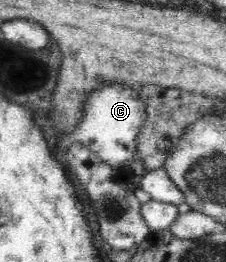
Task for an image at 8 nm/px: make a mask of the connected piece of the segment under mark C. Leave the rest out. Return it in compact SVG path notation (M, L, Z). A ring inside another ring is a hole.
M112 84L88 94L82 106L82 120L78 122L76 130L58 138L60 144L70 146L72 143L82 143L112 168L128 169L129 162L136 158L139 128L147 117L145 104L137 96L138 91L139 87Z

